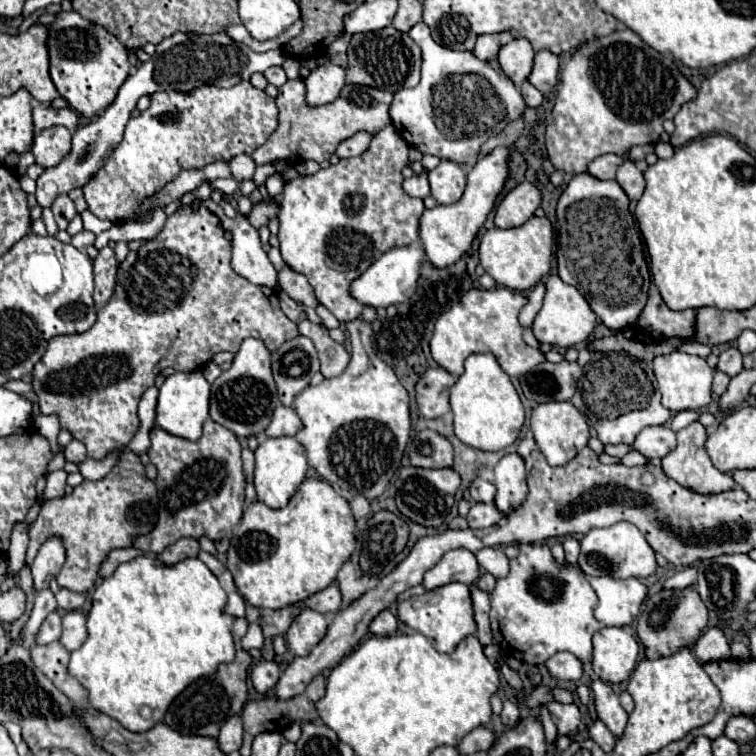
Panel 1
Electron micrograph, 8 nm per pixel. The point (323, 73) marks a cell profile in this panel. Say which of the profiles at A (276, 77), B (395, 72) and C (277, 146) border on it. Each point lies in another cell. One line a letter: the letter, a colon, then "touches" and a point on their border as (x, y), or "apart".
A: apart
B: touches (345, 76)
C: touches (323, 103)

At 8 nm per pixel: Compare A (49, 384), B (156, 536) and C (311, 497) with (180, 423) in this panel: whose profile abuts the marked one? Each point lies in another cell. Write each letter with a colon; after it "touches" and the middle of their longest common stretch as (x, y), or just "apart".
A: touches (187, 372)
B: touches (183, 437)
C: apart

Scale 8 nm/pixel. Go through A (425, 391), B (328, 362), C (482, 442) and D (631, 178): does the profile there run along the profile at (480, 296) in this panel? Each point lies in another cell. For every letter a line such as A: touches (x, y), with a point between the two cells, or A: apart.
A: touches (446, 370)
B: apart
C: touches (481, 353)
D: apart

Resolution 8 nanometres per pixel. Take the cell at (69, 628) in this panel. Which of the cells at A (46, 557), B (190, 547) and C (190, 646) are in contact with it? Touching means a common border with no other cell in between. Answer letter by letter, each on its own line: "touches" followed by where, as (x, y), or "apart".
A: apart
B: apart
C: touches (86, 636)

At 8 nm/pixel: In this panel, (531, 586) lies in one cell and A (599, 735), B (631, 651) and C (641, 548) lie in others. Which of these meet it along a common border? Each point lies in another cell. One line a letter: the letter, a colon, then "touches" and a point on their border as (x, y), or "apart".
A: apart
B: touches (591, 644)
C: touches (580, 569)

